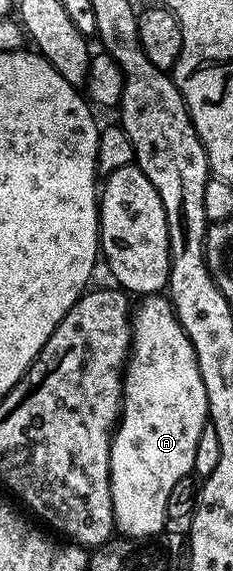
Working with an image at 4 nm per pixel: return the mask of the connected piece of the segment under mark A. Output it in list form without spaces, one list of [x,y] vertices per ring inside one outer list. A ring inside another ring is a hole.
[[[162,293],[149,294],[138,299],[133,310],[133,317],[129,322],[131,332],[131,344],[129,357],[123,371],[123,405],[121,407],[121,421],[114,431],[111,439],[111,455],[109,456],[109,472],[111,473],[111,504],[115,517],[115,530],[124,538],[138,538],[151,540],[154,534],[163,534],[167,521],[167,505],[169,504],[169,492],[179,482],[184,481],[193,471],[193,452],[197,452],[197,440],[201,440],[201,432],[209,424],[207,417],[207,401],[205,400],[205,384],[201,384],[201,368],[197,368],[197,352],[193,352],[193,344],[185,336],[185,328],[177,320],[175,310],[171,306],[170,297]]]

